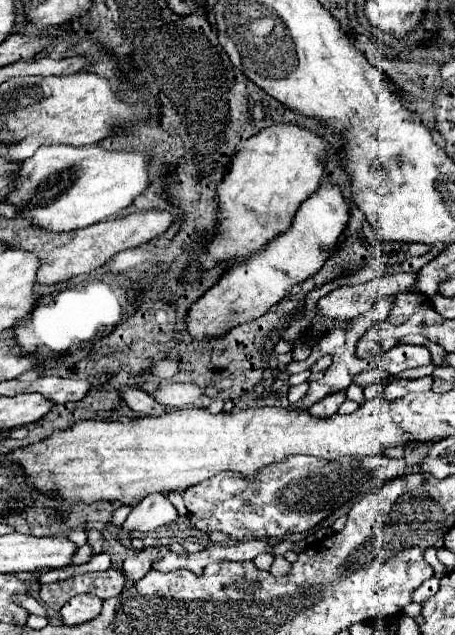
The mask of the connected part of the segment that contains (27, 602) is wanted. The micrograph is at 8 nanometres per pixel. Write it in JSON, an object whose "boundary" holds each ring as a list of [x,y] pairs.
{"boundary":[[[26,595],[26,597],[16,597],[16,603],[20,603],[24,609],[28,609],[28,611],[34,613],[34,615],[40,615],[40,617],[50,619],[48,609],[46,609],[44,605],[40,605],[40,603],[38,603],[34,597],[30,597],[30,595]]]}

